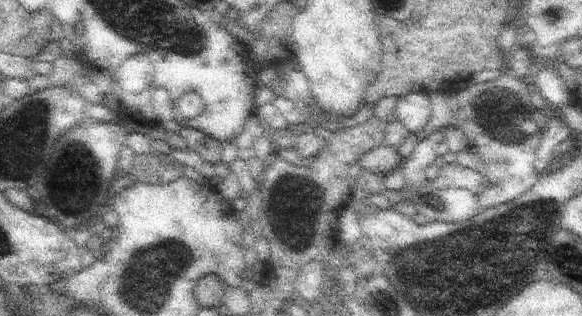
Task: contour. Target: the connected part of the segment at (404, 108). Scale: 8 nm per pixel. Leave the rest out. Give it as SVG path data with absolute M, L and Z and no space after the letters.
M412 91L402 95L397 102L398 120L413 134L422 132L432 118L432 103L426 93Z

